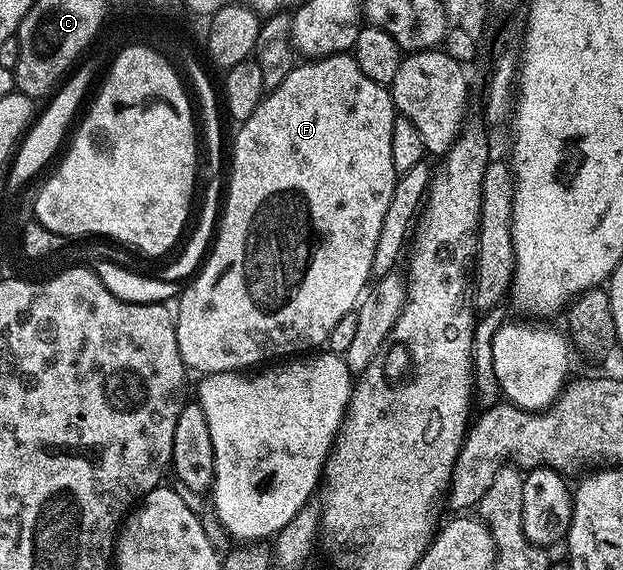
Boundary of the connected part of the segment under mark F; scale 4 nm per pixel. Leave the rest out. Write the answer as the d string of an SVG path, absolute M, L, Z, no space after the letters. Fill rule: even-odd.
M334 53L330 57L316 57L295 64L288 79L273 86L262 98L256 111L252 111L252 115L248 115L248 119L237 126L234 158L231 161L229 158L228 161L230 186L226 189L226 199L224 195L213 242L200 268L189 278L176 301L176 343L180 347L180 355L187 370L194 372L195 369L198 375L236 373L275 359L309 354L329 342L332 327L336 327L336 323L340 323L344 315L355 312L372 281L372 261L380 239L380 227L384 227L384 214L388 212L388 203L392 203L392 191L400 176L392 163L392 123L395 116L396 110L389 88L368 79L368 75L360 71L356 59L350 53Z

